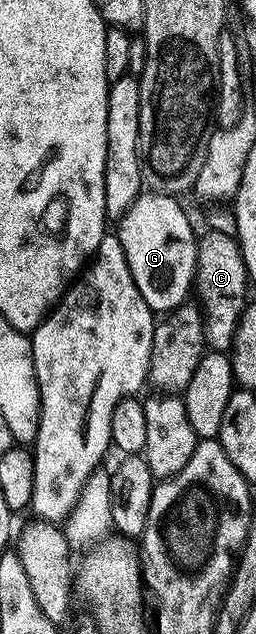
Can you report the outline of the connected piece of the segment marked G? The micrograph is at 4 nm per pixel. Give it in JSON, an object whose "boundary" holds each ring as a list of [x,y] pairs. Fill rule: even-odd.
{"boundary":[[[143,191],[140,192],[139,196],[135,198],[135,201],[132,202],[126,210],[124,210],[122,217],[118,218],[117,225],[119,225],[119,230],[117,230],[117,236],[121,247],[125,251],[125,259],[129,263],[129,271],[133,275],[133,283],[137,283],[137,291],[141,291],[141,295],[145,299],[145,303],[152,311],[156,314],[165,313],[161,315],[170,314],[172,311],[179,309],[181,305],[188,300],[189,292],[193,287],[193,280],[195,278],[195,250],[197,248],[197,236],[195,235],[192,227],[189,225],[189,219],[186,218],[186,211],[182,204],[175,202],[177,201],[174,196],[152,192],[152,191]]]}

